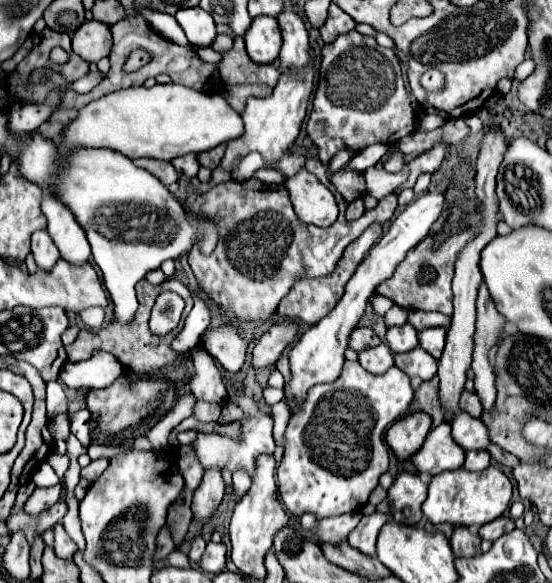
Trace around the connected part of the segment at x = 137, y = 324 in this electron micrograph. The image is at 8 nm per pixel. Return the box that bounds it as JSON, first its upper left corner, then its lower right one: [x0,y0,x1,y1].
[66,278,194,376]

